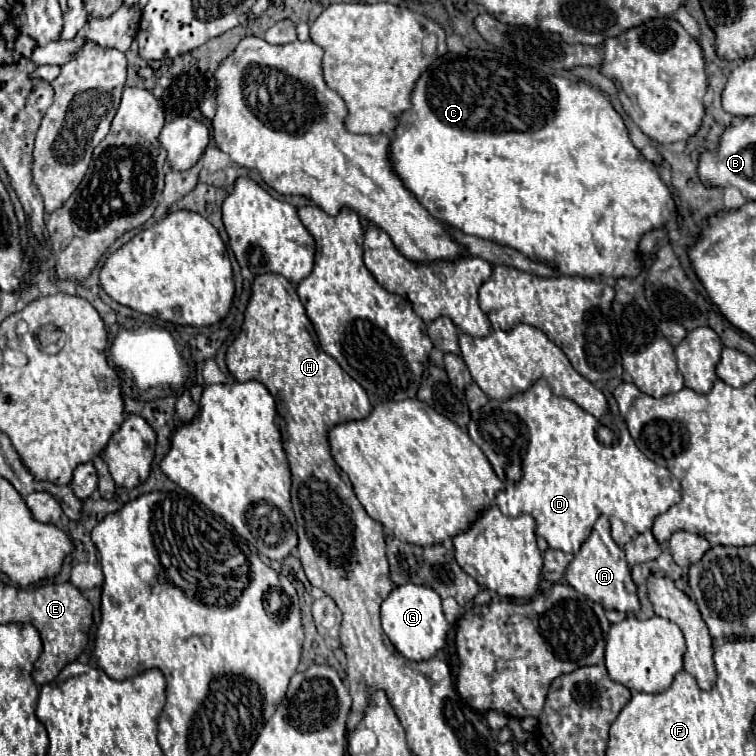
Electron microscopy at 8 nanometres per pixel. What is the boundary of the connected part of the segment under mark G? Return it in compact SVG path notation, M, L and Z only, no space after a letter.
M401 585L391 591L391 595L381 605L381 625L389 641L395 645L395 649L411 659L411 661L425 661L437 655L445 647L449 623L441 609L441 597L431 589L423 585Z

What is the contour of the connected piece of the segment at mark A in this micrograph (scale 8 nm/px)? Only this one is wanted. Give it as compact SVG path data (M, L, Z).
M601 515L589 535L589 539L581 545L581 551L575 555L575 559L569 563L565 579L569 585L585 595L587 599L603 605L603 609L615 609L623 615L637 613L641 609L639 597L637 597L637 585L631 579L631 569L625 559L625 551L611 539L611 525L605 515Z

